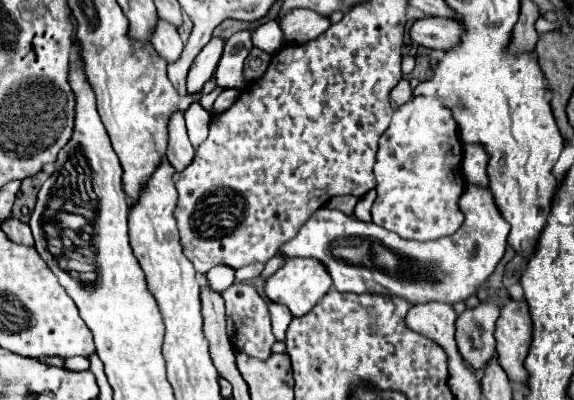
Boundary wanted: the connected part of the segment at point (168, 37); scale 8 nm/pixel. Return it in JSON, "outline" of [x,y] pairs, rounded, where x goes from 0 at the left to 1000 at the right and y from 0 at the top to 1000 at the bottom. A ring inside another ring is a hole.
{"outline":[[[277,53],[274,58],[274,78],[267,88],[267,118],[270,128],[291,153],[291,158],[305,158],[315,143],[319,128],[319,103],[308,83],[308,73],[301,63],[294,63],[291,53]]]}

